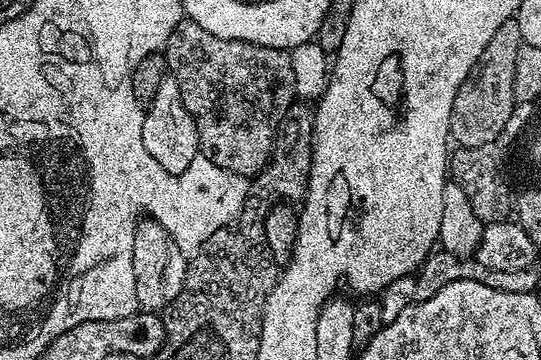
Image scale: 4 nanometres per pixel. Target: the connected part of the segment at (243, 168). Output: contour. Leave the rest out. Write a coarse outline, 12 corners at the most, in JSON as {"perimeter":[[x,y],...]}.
{"perimeter":[[186,18],[168,73],[200,153],[238,176],[271,160],[297,100],[282,48]]}

